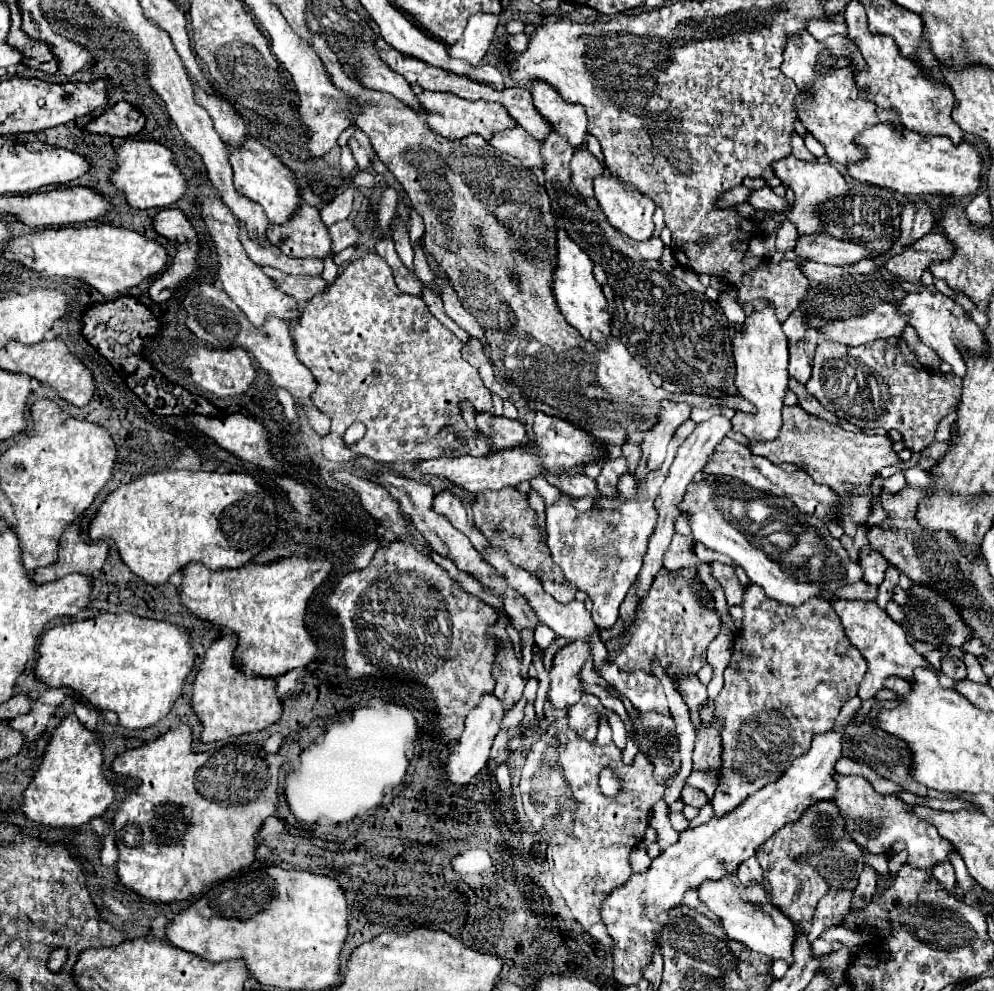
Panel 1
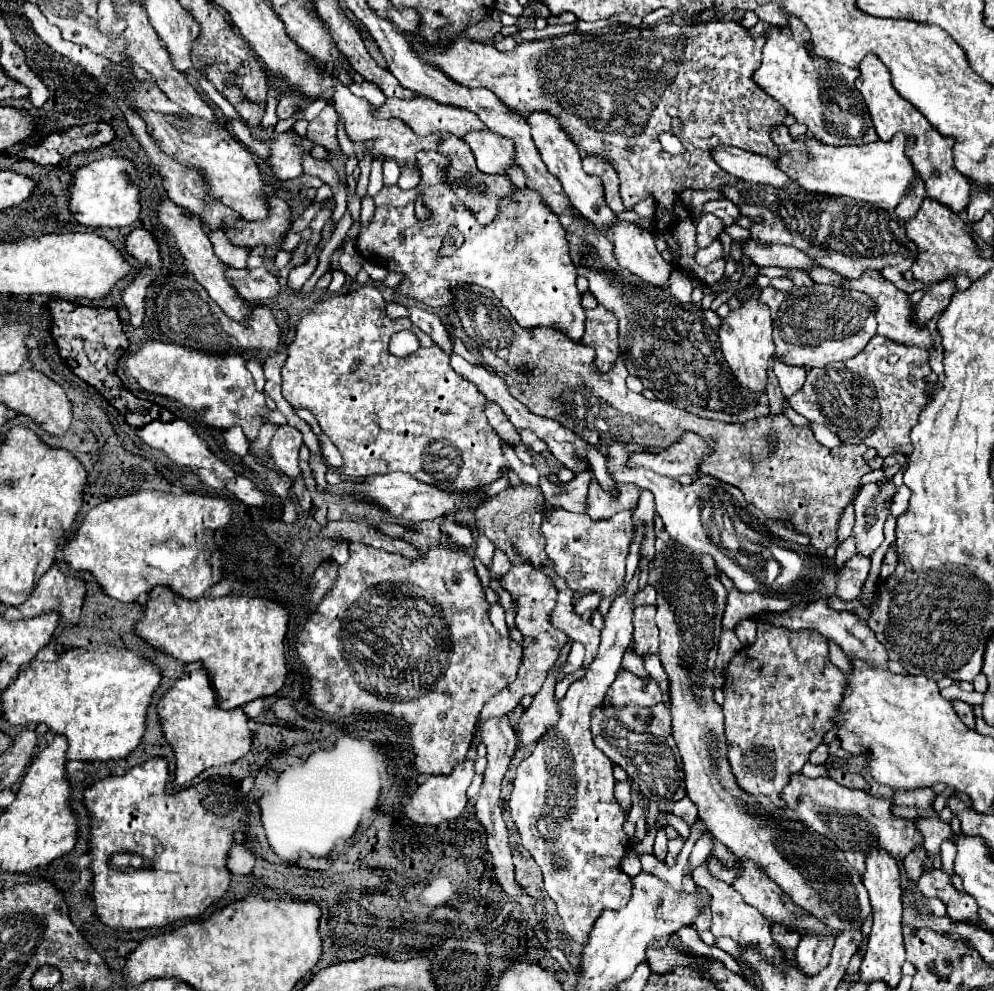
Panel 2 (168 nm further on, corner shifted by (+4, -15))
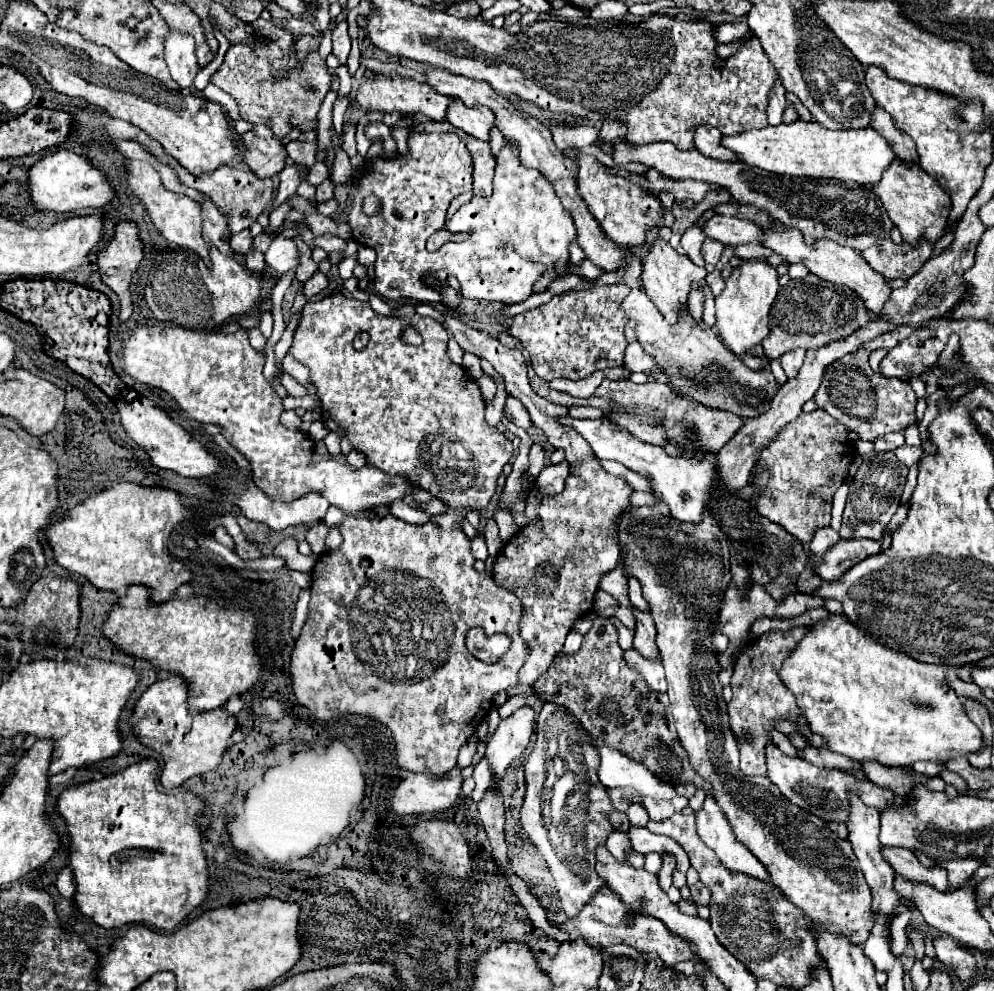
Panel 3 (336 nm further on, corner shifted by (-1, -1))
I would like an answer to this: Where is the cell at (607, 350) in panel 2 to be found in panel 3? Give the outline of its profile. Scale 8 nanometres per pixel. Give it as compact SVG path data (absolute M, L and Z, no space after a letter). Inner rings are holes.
M618 283L612 287L588 287L572 289L554 295L548 303L520 313L508 325L508 335L516 337L530 355L530 363L538 377L552 381L556 377L582 379L600 369L598 361L604 359L608 367L620 367L624 349L628 345L624 327L628 323L620 303L630 293L626 285Z

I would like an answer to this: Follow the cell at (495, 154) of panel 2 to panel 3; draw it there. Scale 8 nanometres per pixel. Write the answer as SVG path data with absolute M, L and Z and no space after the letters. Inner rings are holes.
M452 99L446 113L446 121L476 139L488 141L488 133L494 127L494 113L488 107L468 107L460 99Z

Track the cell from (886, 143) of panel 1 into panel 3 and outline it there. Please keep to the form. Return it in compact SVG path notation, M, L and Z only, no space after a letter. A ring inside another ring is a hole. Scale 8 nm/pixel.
M794 121L790 125L768 125L764 129L750 129L740 135L722 135L720 145L736 153L740 163L764 169L776 175L792 175L808 179L838 179L872 185L880 181L884 169L894 161L892 147L874 129L844 129L832 131L812 121Z

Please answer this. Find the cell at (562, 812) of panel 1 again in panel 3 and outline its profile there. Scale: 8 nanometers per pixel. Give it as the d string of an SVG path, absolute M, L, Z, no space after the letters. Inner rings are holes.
M544 703L538 721L536 721L536 745L526 759L524 771L526 771L526 799L524 807L520 811L520 821L524 825L524 831L532 839L532 843L540 849L544 855L548 869L558 885L558 895L562 903L562 911L568 919L576 917L584 903L594 895L604 881L596 875L596 845L606 843L608 833L612 833L608 813L612 811L612 803L608 799L608 791L598 781L598 765L600 757L592 745L586 741L586 731L582 729L580 721L564 707L554 703Z

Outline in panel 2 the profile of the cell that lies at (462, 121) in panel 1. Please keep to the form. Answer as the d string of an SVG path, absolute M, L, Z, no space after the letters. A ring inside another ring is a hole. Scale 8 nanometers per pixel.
M415 97L411 101L405 101L405 99L387 99L383 107L375 109L375 115L379 119L391 119L391 117L397 117L401 121L405 121L415 135L419 135L421 139L431 135L431 133L453 133L457 135L459 139L463 139L463 135L467 135L467 131L483 131L487 129L487 125L473 113L473 111L467 111L463 107L447 107L443 103L435 103L433 99L425 99L425 97Z

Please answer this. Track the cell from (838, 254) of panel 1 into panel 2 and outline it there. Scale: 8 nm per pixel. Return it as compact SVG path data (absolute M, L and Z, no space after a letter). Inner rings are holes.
M749 239L745 243L745 255L759 267L781 267L781 269L801 269L809 271L819 267L815 259L807 257L801 249L791 245L773 245L773 243L759 243Z

